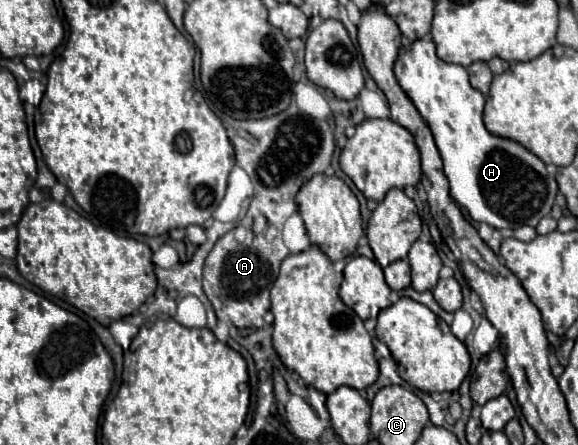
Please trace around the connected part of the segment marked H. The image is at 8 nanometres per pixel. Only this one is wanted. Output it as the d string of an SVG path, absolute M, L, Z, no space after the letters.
M421 38L401 50L401 54L395 62L395 78L433 132L435 144L443 158L443 170L449 180L453 200L459 206L463 206L475 222L489 224L497 230L517 230L521 226L535 228L541 218L549 216L551 206L557 196L555 178L547 172L545 164L535 154L531 154L527 148L523 148L521 144L517 144L513 140L499 138L499 136L493 136L491 132L487 132L487 128L483 124L485 98L479 90L471 88L469 74L463 66L447 64L447 62L439 60L435 54L433 40Z

